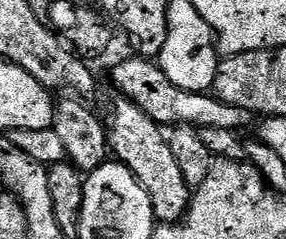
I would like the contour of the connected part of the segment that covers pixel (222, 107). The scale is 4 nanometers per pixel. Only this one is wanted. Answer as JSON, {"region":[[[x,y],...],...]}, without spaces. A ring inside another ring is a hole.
{"region":[[[134,55],[128,61],[115,65],[111,69],[111,81],[119,88],[118,92],[127,97],[149,119],[153,119],[161,127],[194,127],[198,130],[205,127],[225,127],[236,131],[243,131],[253,115],[241,107],[233,107],[229,103],[219,100],[210,92],[194,93],[177,87],[165,75],[165,71],[159,66],[158,60],[148,59],[142,55]]]}

